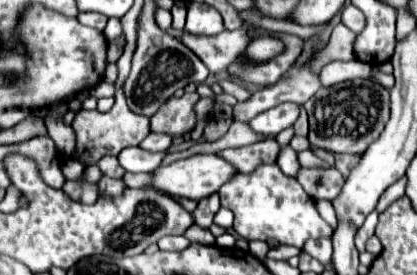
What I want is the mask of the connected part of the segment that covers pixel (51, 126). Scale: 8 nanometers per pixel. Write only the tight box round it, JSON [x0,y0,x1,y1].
[45,118,75,154]

